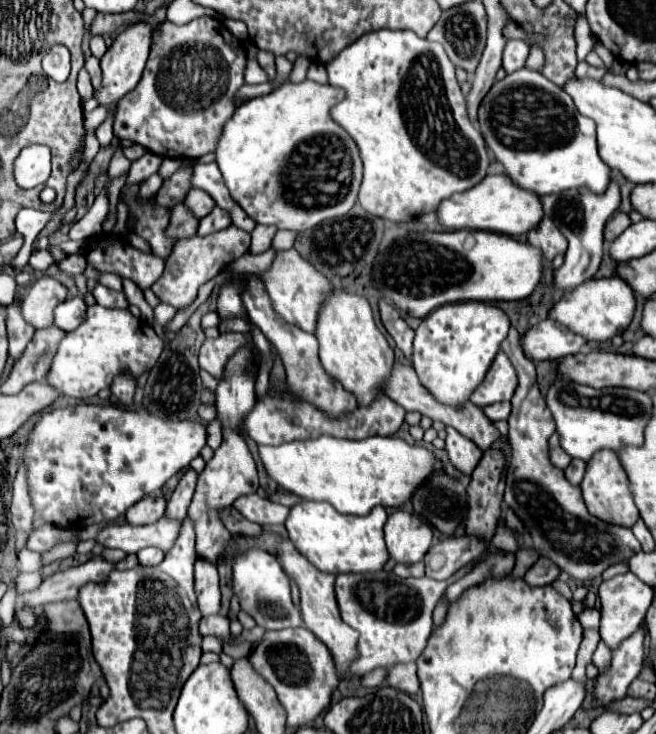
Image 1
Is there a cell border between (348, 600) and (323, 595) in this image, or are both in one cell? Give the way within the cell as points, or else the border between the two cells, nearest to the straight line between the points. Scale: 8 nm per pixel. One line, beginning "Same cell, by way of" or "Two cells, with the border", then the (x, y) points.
Two cells, with the border (336, 577), (334, 591), (336, 592), (341, 618), (343, 622), (346, 622), (353, 630), (356, 630), (356, 633), (359, 633), (356, 645), (357, 654)

